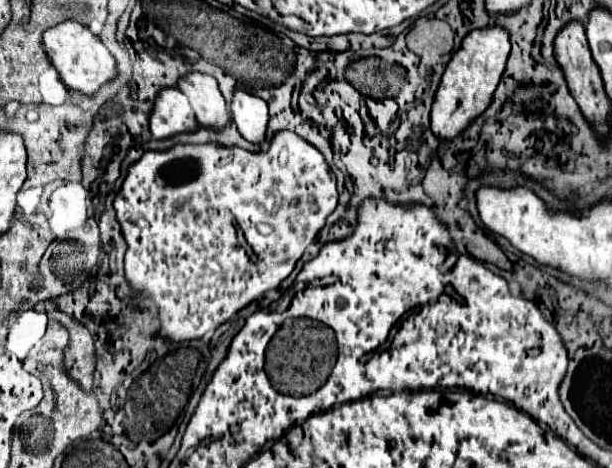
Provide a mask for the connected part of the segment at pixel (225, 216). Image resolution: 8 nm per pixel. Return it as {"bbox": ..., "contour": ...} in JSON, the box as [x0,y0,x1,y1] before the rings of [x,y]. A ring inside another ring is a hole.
{"bbox":[114,132,338,342],"contour":[[[276,132],[274,138],[270,140],[268,150],[266,152],[256,152],[256,154],[252,154],[248,150],[242,150],[238,146],[222,148],[222,146],[216,146],[216,144],[204,144],[204,146],[176,144],[174,148],[164,150],[164,152],[146,152],[136,164],[130,166],[128,176],[124,180],[124,186],[118,192],[118,196],[114,198],[114,208],[118,212],[118,222],[122,226],[122,234],[128,242],[128,252],[126,252],[126,258],[124,258],[126,278],[128,278],[130,286],[134,288],[134,292],[138,292],[146,298],[152,298],[152,302],[158,306],[158,322],[160,322],[158,336],[168,338],[168,340],[178,340],[178,342],[202,338],[208,332],[212,334],[222,322],[232,318],[238,310],[248,306],[252,300],[262,296],[266,290],[278,288],[280,282],[290,276],[290,272],[294,270],[296,262],[300,260],[300,256],[304,254],[308,244],[322,230],[328,214],[334,212],[334,208],[338,204],[338,198],[336,198],[338,194],[336,192],[338,192],[336,190],[336,176],[332,174],[324,156],[312,144],[308,144],[306,140],[302,140],[294,132]],[[236,224],[242,230],[244,242],[248,244],[248,248],[252,252],[244,250],[244,246],[240,244],[240,240],[236,236]]]}

